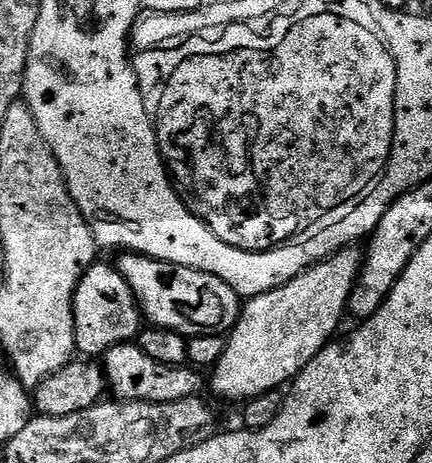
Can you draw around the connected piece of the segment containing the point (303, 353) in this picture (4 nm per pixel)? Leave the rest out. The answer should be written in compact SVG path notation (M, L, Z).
M351 246L343 248L342 251L337 252L334 256L331 256L329 260L322 260L319 264L312 265L312 267L304 274L300 274L296 278L292 278L292 282L288 282L283 288L268 290L268 294L260 294L259 296L249 297L249 299L241 305L238 320L228 333L226 349L224 350L224 358L220 358L220 362L214 365L212 369L212 375L214 375L214 377L212 377L211 380L209 377L208 388L211 388L211 390L214 391L215 394L222 400L238 400L237 402L245 402L254 396L259 396L265 392L273 392L281 389L283 386L289 385L293 380L295 380L304 370L304 366L308 366L308 362L312 362L312 358L316 358L316 354L320 354L320 350L326 347L331 340L335 339L337 332L334 331L337 330L338 323L341 322L342 316L345 317L347 315L346 303L352 294L352 286L356 282L358 272L362 268L362 258L363 253L359 251L357 247Z

